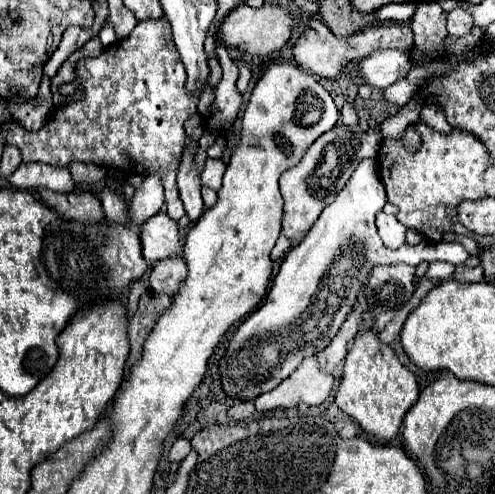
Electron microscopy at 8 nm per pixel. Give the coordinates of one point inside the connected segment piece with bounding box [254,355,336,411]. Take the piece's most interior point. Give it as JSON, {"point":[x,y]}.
{"point":[310,384]}

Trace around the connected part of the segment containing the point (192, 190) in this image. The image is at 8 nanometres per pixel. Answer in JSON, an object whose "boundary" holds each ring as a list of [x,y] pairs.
{"boundary":[[[184,155],[180,169],[178,169],[178,191],[180,199],[184,203],[186,215],[192,223],[198,221],[198,217],[204,213],[204,203],[200,197],[200,175],[194,167],[194,155]]]}

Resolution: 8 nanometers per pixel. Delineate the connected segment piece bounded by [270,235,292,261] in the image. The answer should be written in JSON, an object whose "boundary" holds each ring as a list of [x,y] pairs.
{"boundary":[[[280,235],[280,239],[276,241],[276,245],[274,245],[274,249],[272,249],[272,253],[270,253],[270,257],[272,257],[272,261],[276,261],[276,259],[280,259],[280,257],[284,257],[286,253],[288,253],[288,249],[290,249],[290,241],[284,237],[284,235]]]}

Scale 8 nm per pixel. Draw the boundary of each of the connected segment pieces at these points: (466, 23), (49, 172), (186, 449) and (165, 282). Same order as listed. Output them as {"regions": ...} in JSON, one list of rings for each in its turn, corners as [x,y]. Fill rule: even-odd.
{"regions":[[[[456,7],[448,13],[448,33],[454,37],[466,35],[474,27],[474,19],[470,9],[466,7]]],[[[22,163],[10,177],[8,183],[16,189],[50,189],[56,193],[74,191],[74,179],[68,167],[52,167],[46,163]]],[[[176,439],[174,445],[170,447],[168,461],[170,461],[170,463],[180,463],[190,451],[192,451],[192,447],[190,447],[190,441],[188,441],[188,439]]],[[[164,259],[152,267],[148,281],[154,291],[166,293],[168,297],[172,297],[182,285],[182,281],[186,279],[186,275],[188,273],[186,273],[184,259]]]]}

